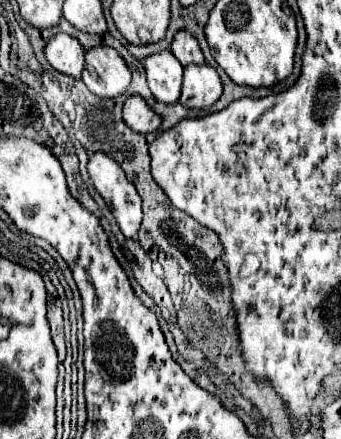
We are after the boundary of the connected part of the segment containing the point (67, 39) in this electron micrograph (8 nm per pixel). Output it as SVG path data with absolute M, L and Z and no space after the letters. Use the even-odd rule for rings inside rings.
M67 33L53 35L45 45L47 61L59 73L65 73L75 79L81 79L83 55L85 55L85 49L81 47L81 43L73 35L67 35Z

